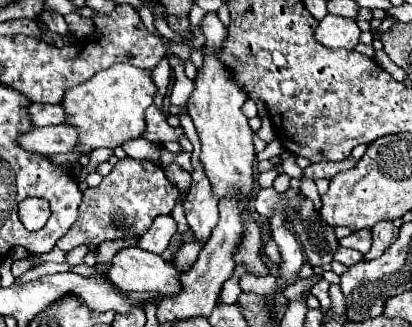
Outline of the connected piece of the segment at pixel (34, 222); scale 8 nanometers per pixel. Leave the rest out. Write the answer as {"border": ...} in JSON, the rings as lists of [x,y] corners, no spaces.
{"border":[[[31,198],[18,204],[18,214],[21,221],[22,210],[24,214],[23,225],[28,231],[38,231],[43,228],[50,216],[48,202],[42,198]]]}

